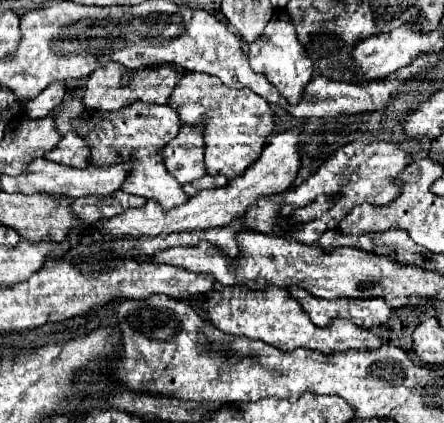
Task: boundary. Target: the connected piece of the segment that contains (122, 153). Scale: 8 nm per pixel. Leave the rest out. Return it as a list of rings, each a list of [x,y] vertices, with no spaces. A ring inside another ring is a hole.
[[[132,102],[116,112],[90,112],[86,118],[84,118],[84,126],[78,130],[80,134],[84,134],[88,138],[88,144],[90,144],[90,160],[94,166],[108,166],[108,164],[116,164],[116,162],[124,162],[128,160],[130,156],[134,156],[132,160],[132,172],[130,176],[126,178],[126,182],[122,184],[122,190],[128,192],[128,194],[136,194],[136,196],[142,196],[146,200],[156,200],[162,208],[174,208],[174,206],[180,206],[184,202],[188,202],[190,198],[186,196],[182,184],[178,184],[164,168],[162,164],[162,156],[160,156],[160,150],[178,134],[178,128],[180,128],[180,118],[176,112],[172,112],[170,106],[156,106],[156,104],[144,104],[144,102]]]

